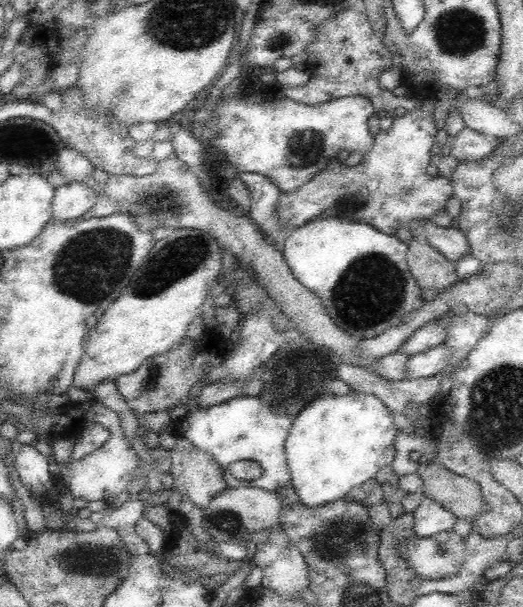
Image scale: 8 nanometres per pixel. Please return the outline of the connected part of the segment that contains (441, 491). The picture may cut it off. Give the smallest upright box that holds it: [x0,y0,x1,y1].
[417,460,488,521]

